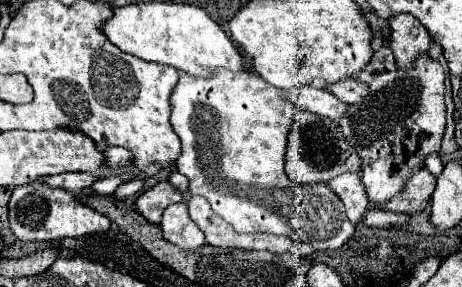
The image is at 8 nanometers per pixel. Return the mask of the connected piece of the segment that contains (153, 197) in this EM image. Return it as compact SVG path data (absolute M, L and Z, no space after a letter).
M159 182L137 198L135 210L139 210L139 214L143 218L147 218L147 222L159 224L163 210L181 200L183 200L183 196L177 188L173 188L169 182Z

